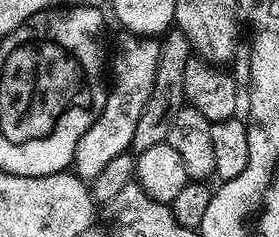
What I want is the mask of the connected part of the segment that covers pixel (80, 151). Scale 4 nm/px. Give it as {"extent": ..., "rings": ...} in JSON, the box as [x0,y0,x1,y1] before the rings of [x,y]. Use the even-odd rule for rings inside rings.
{"extent":[72,32,161,180],"rings":[[[129,32],[123,33],[122,36],[118,42],[118,51],[114,54],[114,82],[112,78],[104,108],[92,128],[88,128],[84,136],[80,136],[80,144],[76,144],[72,170],[83,180],[100,176],[100,172],[104,172],[104,164],[112,164],[116,156],[130,150],[140,112],[144,112],[144,104],[148,104],[148,96],[152,96],[161,45],[153,37],[142,37]]]}

